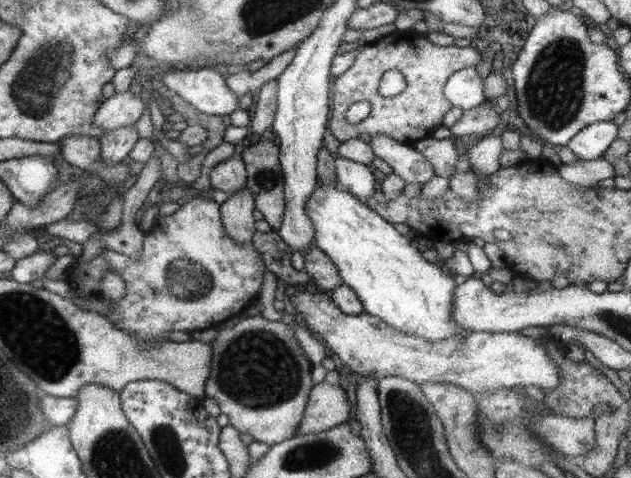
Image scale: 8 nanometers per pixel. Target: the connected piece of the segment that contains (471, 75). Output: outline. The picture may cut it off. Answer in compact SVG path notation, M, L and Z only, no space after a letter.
M467 67L452 74L445 85L444 95L452 106L464 111L477 108L487 100L484 79L476 67Z

